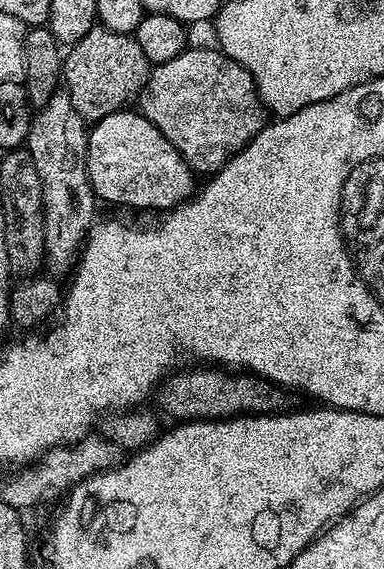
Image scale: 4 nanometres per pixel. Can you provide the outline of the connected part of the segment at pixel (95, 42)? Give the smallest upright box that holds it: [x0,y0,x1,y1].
[63,25,150,121]

